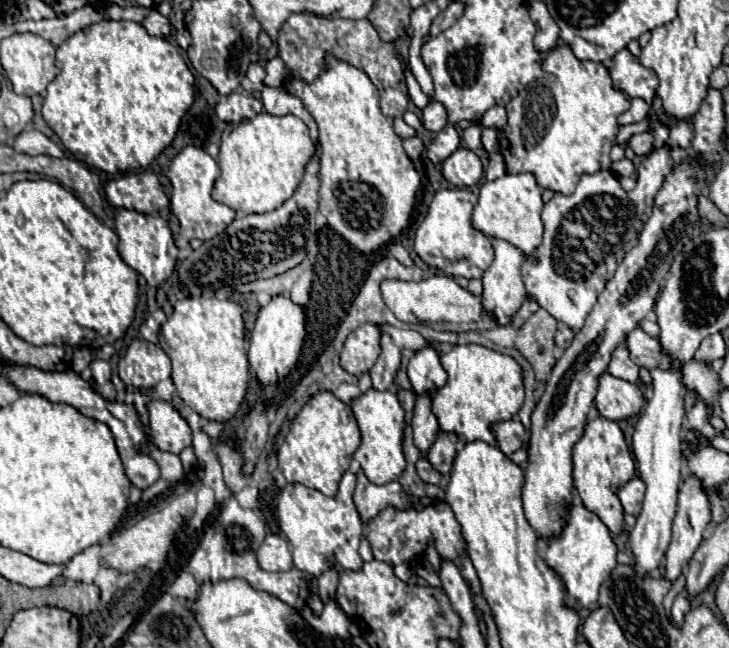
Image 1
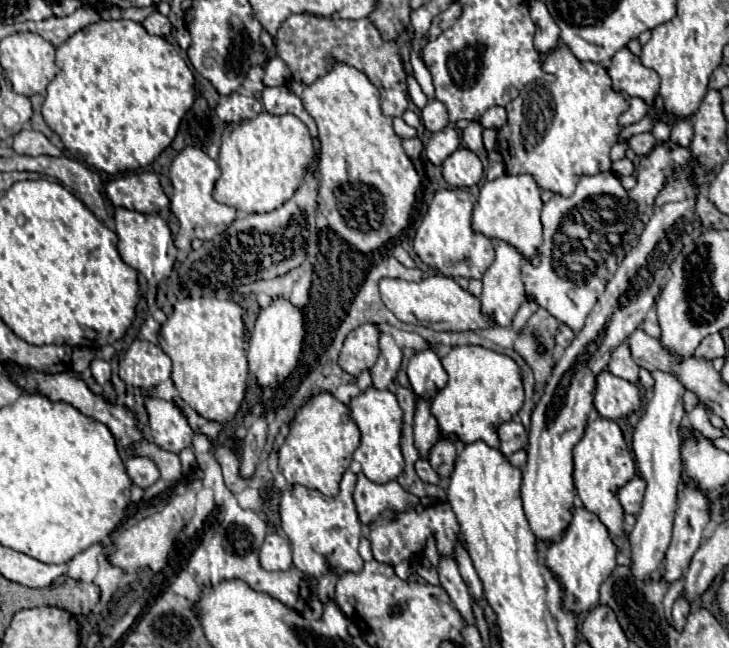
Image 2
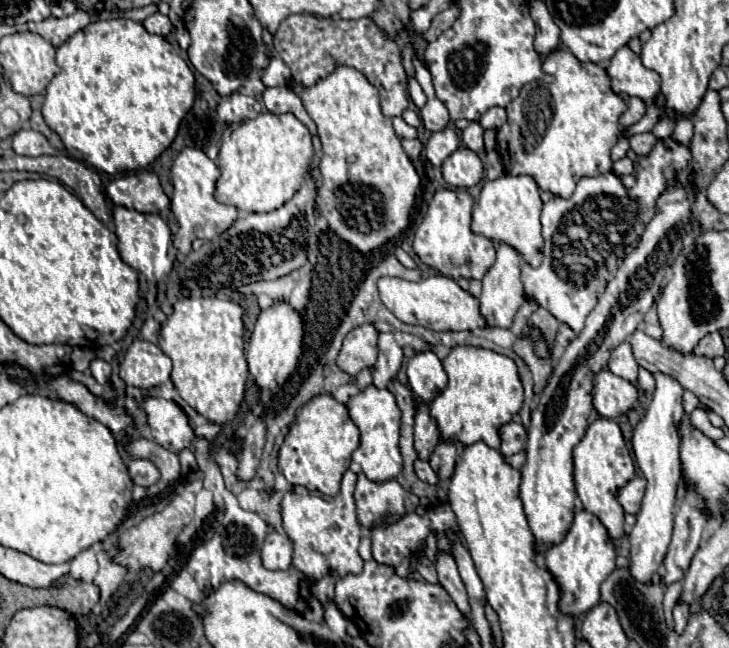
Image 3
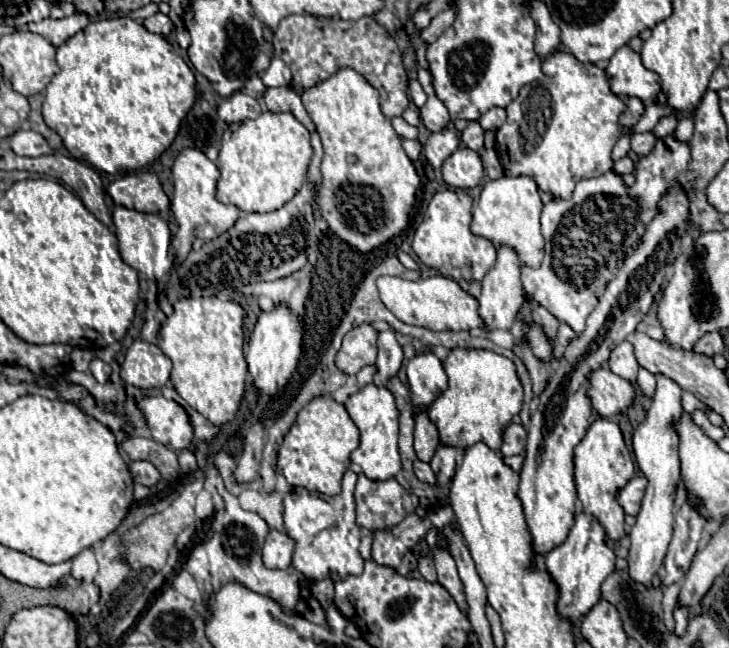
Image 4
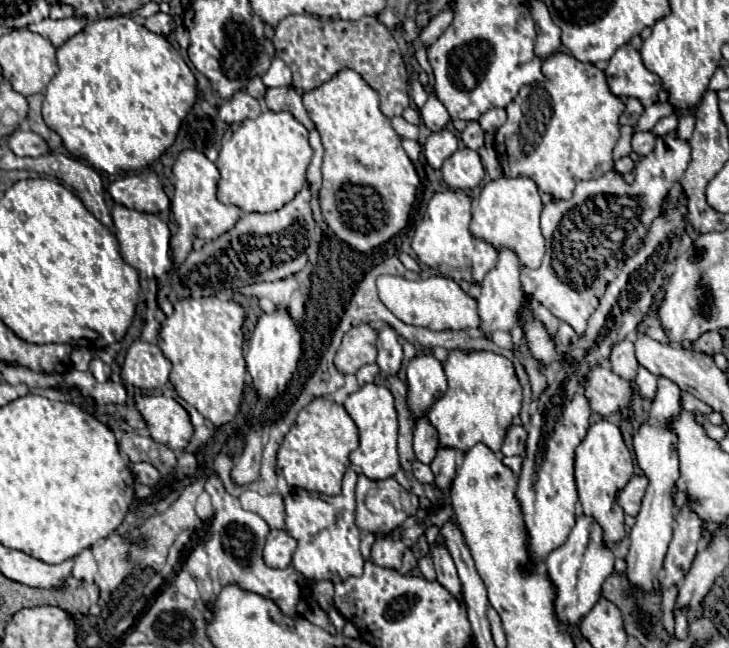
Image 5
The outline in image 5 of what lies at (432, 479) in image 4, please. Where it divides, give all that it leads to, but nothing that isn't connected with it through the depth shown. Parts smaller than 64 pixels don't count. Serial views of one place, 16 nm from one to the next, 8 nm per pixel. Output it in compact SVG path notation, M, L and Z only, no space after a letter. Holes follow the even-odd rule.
M418 460L412 462L412 472L414 472L416 480L420 480L422 484L432 484L434 482L434 474L432 474L430 466L426 466L426 464L418 462Z

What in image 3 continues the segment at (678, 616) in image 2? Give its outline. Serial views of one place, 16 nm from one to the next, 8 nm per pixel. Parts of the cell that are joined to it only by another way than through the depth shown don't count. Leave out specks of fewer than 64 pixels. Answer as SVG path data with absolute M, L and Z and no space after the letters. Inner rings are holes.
M678 602L674 606L674 622L676 622L676 632L684 632L686 628L686 622L688 622L688 614L690 614L690 608L682 602Z

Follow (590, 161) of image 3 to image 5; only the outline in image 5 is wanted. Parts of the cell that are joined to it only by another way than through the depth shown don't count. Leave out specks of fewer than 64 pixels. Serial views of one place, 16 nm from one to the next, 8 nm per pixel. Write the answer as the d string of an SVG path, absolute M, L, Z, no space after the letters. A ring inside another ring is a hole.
M556 52L550 58L544 58L542 74L546 84L540 84L540 88L522 90L518 100L510 102L506 108L510 112L510 120L494 134L494 150L506 176L528 176L536 182L540 192L568 200L580 180L600 178L614 168L612 150L620 136L618 118L624 112L624 102L608 90L602 70L598 70L594 64L582 64L568 52Z

